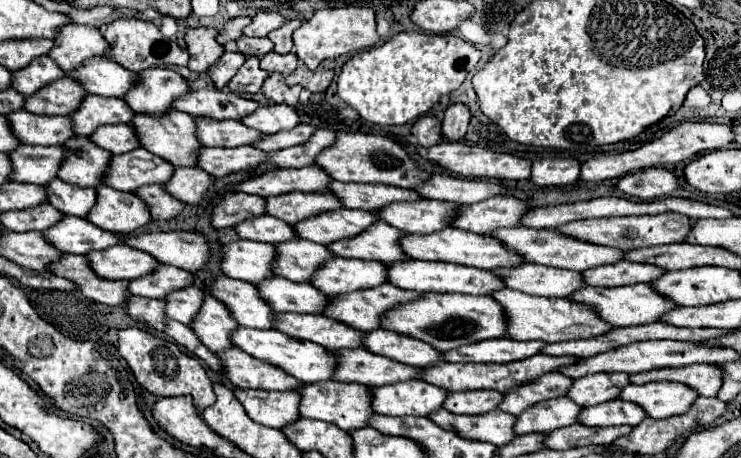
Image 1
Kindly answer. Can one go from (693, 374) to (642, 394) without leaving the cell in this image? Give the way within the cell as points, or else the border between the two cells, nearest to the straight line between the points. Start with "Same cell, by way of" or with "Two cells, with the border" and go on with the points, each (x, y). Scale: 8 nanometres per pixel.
Two cells, with the border (631, 382), (645, 385), (646, 383), (658, 381), (675, 381), (696, 389), (696, 391), (699, 391), (699, 396)

